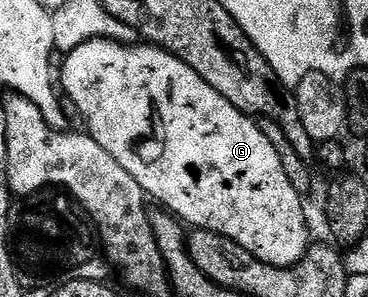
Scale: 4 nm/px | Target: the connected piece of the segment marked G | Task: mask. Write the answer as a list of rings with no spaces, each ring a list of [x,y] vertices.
[[[90,40],[66,53],[64,60],[67,61],[63,64],[62,95],[73,102],[75,111],[80,117],[83,115],[83,120],[87,123],[85,128],[89,135],[102,148],[109,150],[109,154],[113,154],[113,158],[117,158],[117,162],[121,162],[121,166],[125,166],[125,170],[133,174],[133,178],[137,178],[144,193],[154,203],[155,200],[159,203],[156,205],[162,206],[184,225],[192,224],[190,226],[192,229],[216,232],[237,242],[237,246],[249,250],[249,254],[253,254],[266,264],[272,264],[278,268],[291,268],[304,256],[309,247],[309,237],[305,217],[301,212],[301,193],[293,190],[293,185],[289,182],[288,175],[285,174],[281,158],[274,149],[273,143],[262,133],[258,123],[252,117],[237,110],[237,106],[233,106],[229,98],[225,98],[213,86],[209,86],[209,82],[205,82],[205,78],[201,78],[201,74],[197,74],[193,66],[181,62],[181,58],[177,58],[166,48],[156,48],[155,45],[146,42],[120,42],[118,40]]]

